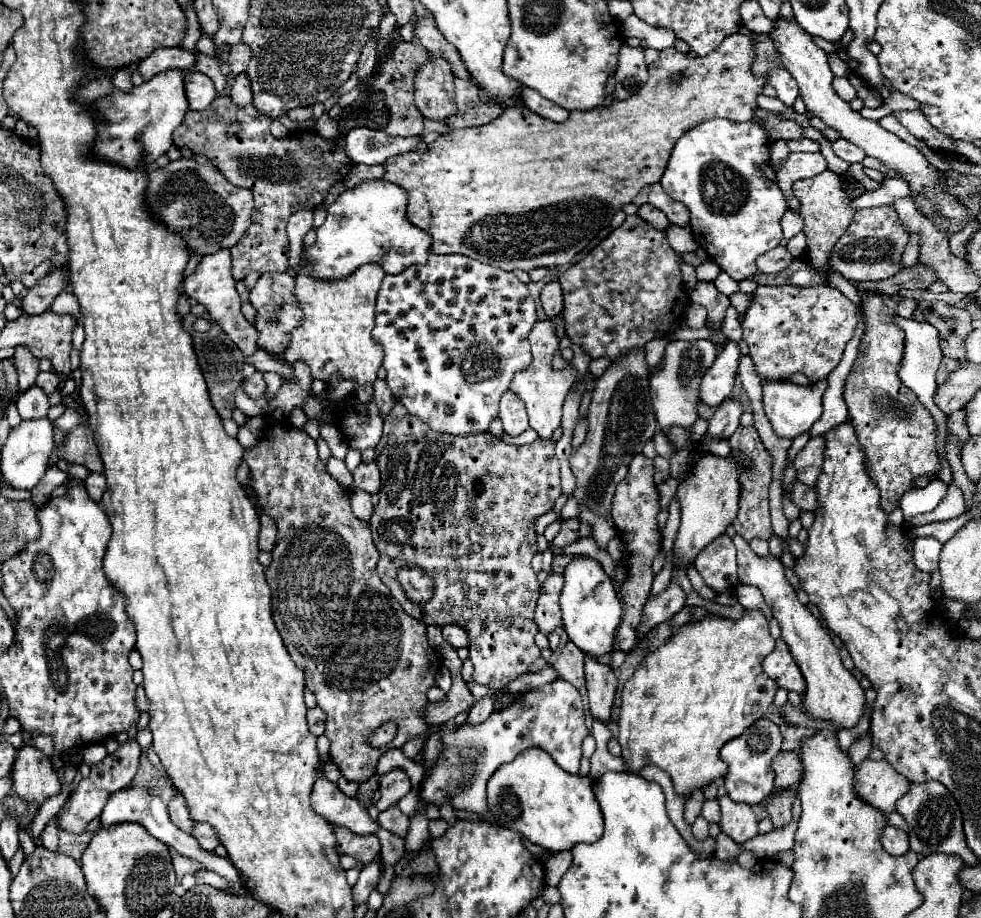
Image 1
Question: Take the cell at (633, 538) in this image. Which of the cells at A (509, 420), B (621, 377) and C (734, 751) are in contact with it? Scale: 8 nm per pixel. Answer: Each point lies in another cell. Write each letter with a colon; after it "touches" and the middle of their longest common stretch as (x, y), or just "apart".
A: apart
B: touches (614, 492)
C: apart

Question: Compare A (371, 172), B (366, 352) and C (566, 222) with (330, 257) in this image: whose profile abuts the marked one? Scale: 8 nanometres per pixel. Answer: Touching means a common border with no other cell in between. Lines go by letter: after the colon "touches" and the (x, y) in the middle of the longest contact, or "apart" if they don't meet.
A: touches (364, 179)
B: touches (347, 275)
C: touches (406, 210)

